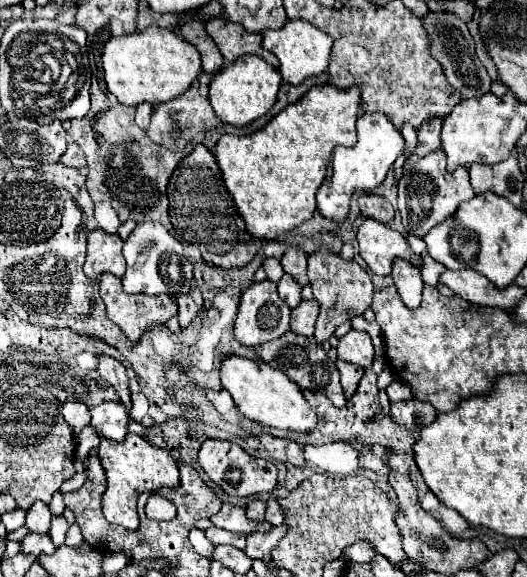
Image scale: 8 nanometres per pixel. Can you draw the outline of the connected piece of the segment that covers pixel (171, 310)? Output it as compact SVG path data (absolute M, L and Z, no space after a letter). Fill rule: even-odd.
M101 275L99 281L99 295L107 307L107 317L121 327L121 331L127 335L127 339L131 343L137 343L139 337L149 331L151 327L157 325L165 325L171 317L177 315L177 305L169 295L155 295L155 297L147 297L147 295L127 295L123 291L121 279L115 279L115 275Z

